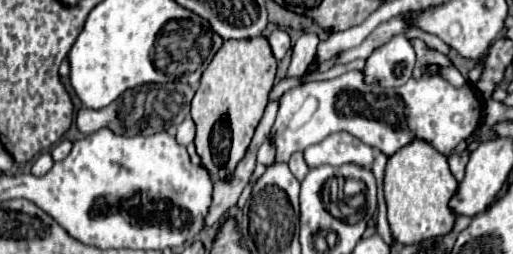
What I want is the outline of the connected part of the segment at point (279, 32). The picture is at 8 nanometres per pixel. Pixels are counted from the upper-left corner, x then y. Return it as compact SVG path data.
M273 29L273 33L269 35L269 43L271 43L273 55L277 57L277 61L281 61L287 55L287 51L291 49L291 41L289 41L289 35L285 29Z

